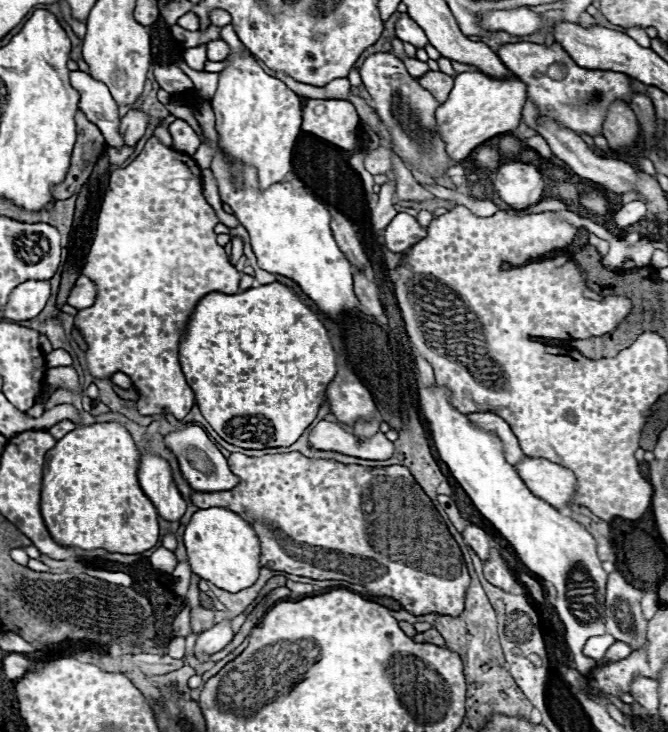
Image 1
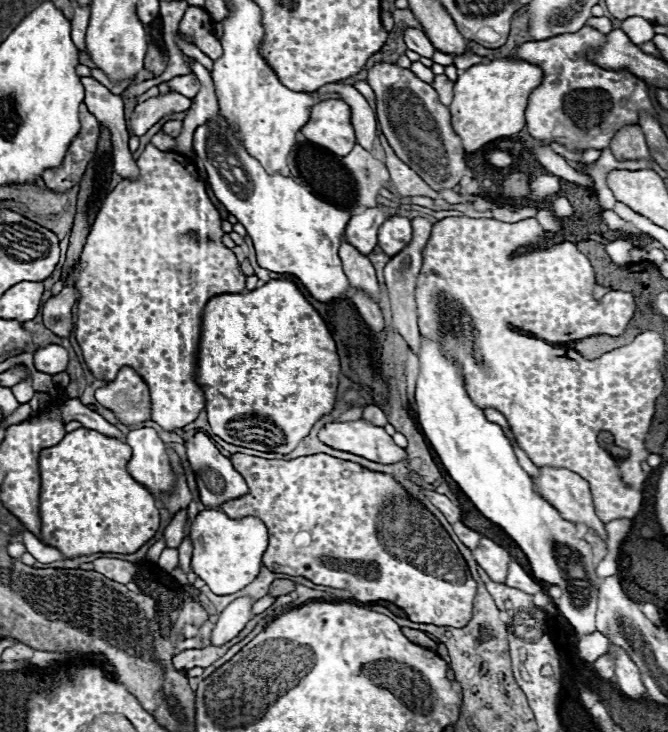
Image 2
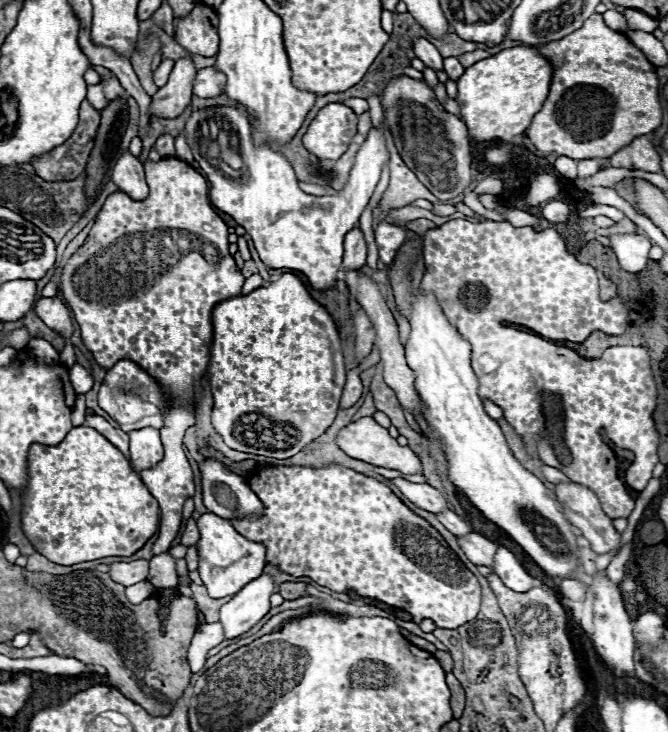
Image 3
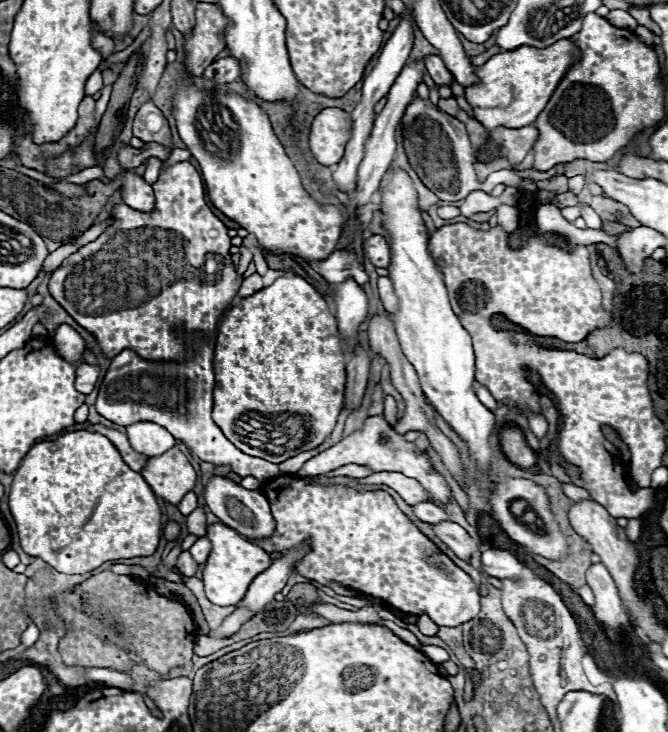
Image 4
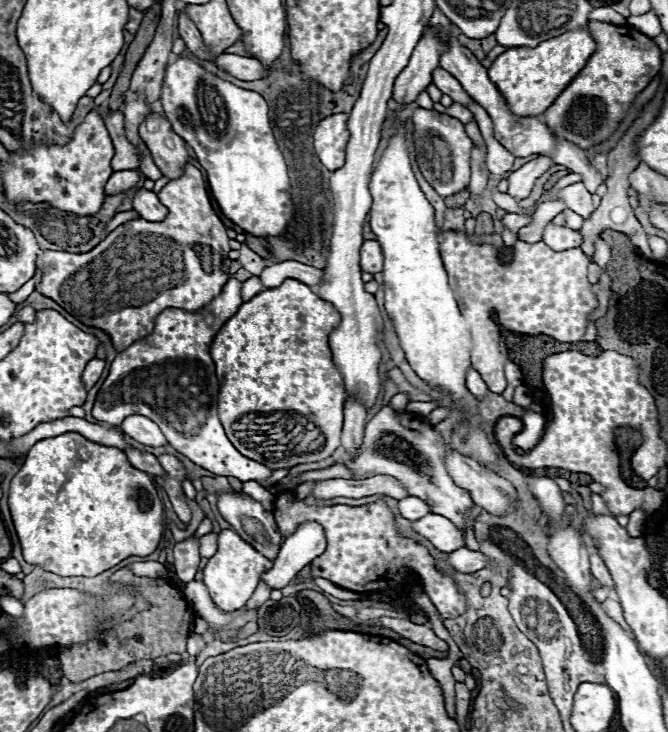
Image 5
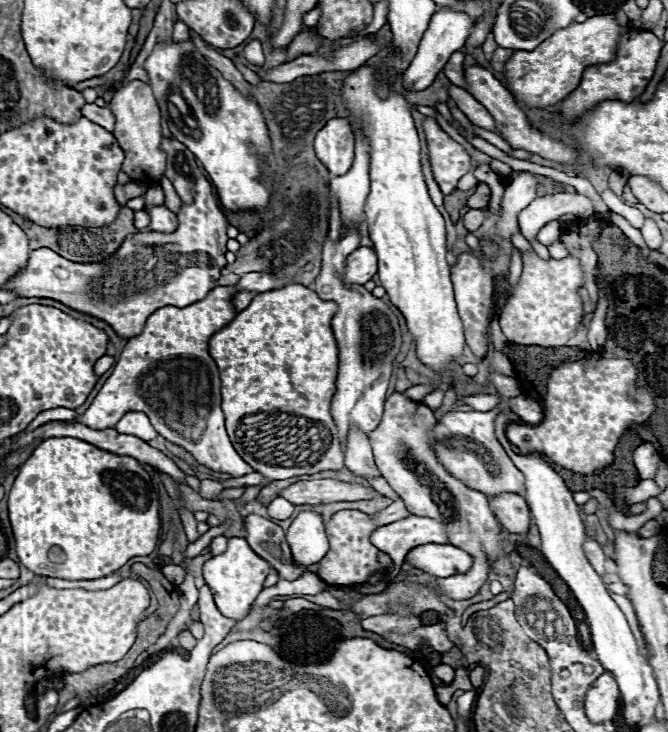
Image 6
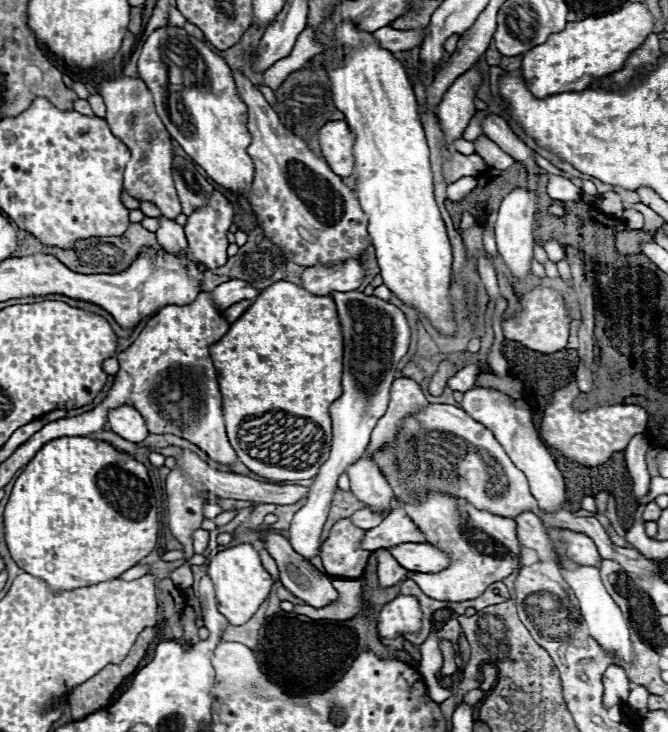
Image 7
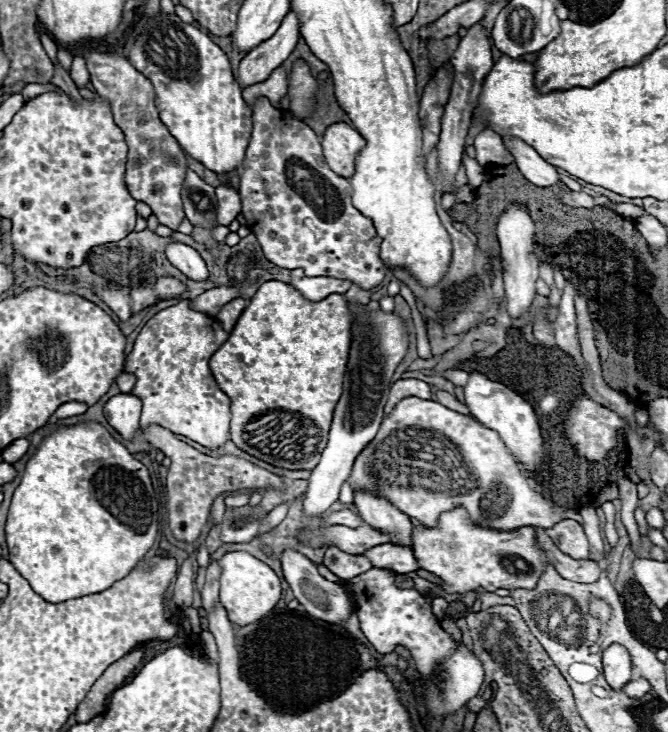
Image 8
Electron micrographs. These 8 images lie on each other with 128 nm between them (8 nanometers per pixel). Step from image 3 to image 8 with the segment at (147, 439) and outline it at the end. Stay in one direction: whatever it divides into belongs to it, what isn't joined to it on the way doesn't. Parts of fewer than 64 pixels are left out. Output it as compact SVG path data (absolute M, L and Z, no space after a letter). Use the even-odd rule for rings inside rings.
M120 392L106 402L104 416L126 440L132 440L134 432L140 428L140 424L138 424L140 410L142 410L140 398L136 398L134 394Z

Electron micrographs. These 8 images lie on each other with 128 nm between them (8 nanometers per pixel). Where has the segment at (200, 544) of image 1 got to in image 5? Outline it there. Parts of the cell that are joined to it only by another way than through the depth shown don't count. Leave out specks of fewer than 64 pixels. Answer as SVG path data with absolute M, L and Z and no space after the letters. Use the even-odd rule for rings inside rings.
M222 530L218 534L218 552L204 566L204 584L208 586L208 592L216 606L224 612L232 612L246 606L260 582L260 574L264 574L264 570L270 568L272 562L264 558L260 552L256 552L248 542L244 542L234 530Z

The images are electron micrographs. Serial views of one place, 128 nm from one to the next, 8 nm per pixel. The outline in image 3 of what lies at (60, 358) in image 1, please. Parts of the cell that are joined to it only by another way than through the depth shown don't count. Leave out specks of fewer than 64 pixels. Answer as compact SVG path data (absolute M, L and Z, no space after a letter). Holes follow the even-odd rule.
M32 338L30 344L28 344L28 350L32 352L32 356L42 362L42 364L52 364L52 362L58 362L60 356L56 352L56 348L46 342L46 340L40 340L40 338Z

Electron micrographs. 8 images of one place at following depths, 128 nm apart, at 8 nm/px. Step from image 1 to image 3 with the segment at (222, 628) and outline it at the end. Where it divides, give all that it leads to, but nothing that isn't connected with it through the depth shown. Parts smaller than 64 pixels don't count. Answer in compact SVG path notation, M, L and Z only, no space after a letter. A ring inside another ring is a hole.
M262 574L248 582L228 604L220 608L220 622L226 638L236 638L250 630L270 610L270 596L274 594L274 578Z

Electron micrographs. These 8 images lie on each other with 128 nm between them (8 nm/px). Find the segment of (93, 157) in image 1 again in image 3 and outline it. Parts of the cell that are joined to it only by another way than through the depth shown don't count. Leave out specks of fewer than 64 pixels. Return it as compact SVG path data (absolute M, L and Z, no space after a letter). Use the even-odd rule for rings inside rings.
M88 100L80 106L80 122L74 134L52 152L46 152L32 160L32 166L40 178L48 182L78 178L88 162L90 150L94 146L94 136L100 124L100 112L90 106Z

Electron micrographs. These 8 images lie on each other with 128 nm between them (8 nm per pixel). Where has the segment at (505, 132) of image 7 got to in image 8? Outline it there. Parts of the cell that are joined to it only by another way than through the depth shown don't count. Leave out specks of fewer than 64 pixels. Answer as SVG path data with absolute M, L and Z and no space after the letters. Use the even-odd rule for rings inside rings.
M504 140L504 144L512 152L516 166L520 168L524 178L528 182L532 182L534 186L550 188L550 186L556 186L562 182L558 170L552 164L548 164L546 160L542 160L538 156L538 152L534 148L530 148L528 144L524 144L522 140Z

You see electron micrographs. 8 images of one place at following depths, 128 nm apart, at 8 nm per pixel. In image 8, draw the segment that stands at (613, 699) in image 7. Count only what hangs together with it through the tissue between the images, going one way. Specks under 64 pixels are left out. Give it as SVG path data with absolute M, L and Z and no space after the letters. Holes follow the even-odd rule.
M610 644L602 656L604 676L614 690L622 690L626 682L632 678L632 660L630 652L620 644Z

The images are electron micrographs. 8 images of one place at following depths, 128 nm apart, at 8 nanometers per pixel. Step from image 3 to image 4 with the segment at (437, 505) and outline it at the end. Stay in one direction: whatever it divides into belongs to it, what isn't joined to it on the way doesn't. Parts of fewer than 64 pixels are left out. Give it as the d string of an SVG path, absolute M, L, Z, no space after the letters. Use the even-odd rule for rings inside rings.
M376 472L376 474L370 474L362 480L356 480L360 486L390 486L392 490L396 490L404 500L406 504L418 504L422 500L428 500L424 488L414 480L414 478L406 478L404 474L396 474L396 472Z

